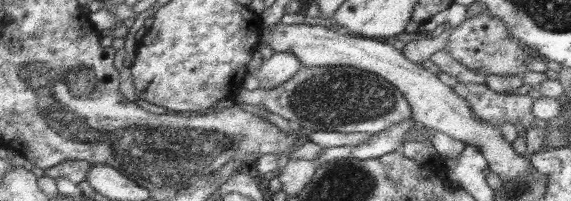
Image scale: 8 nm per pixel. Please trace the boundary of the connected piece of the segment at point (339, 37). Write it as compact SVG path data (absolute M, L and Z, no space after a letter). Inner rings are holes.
M274 24L261 31L262 44L275 53L293 53L304 67L348 66L357 71L370 72L394 84L411 103L413 120L420 126L441 131L466 146L475 147L486 158L487 167L504 182L513 181L533 169L531 159L514 150L511 143L502 136L500 128L481 120L470 103L459 96L452 87L445 85L436 74L422 64L408 61L404 54L374 38L351 36L341 31L332 31L324 26L307 24Z

